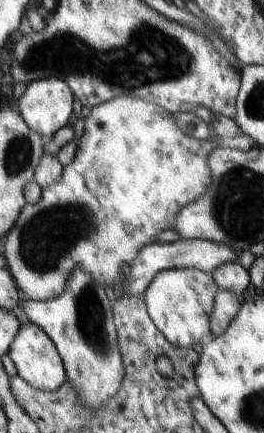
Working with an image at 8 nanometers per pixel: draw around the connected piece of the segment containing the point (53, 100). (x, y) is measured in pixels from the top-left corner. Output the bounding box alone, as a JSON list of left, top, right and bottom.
[19,78,74,137]

